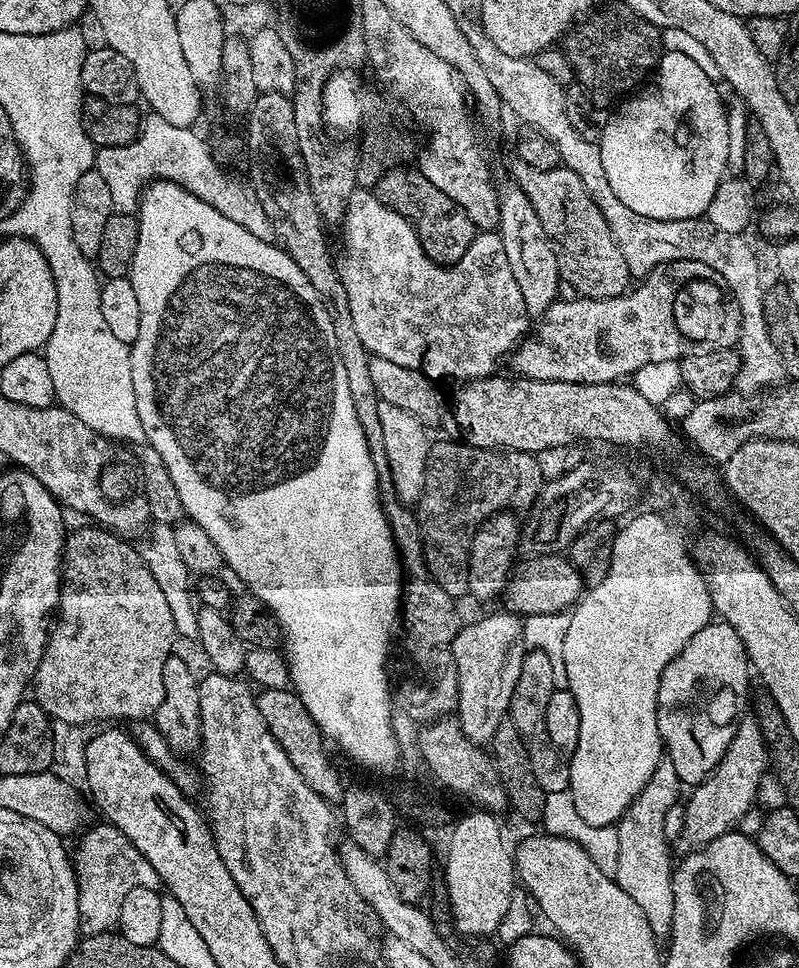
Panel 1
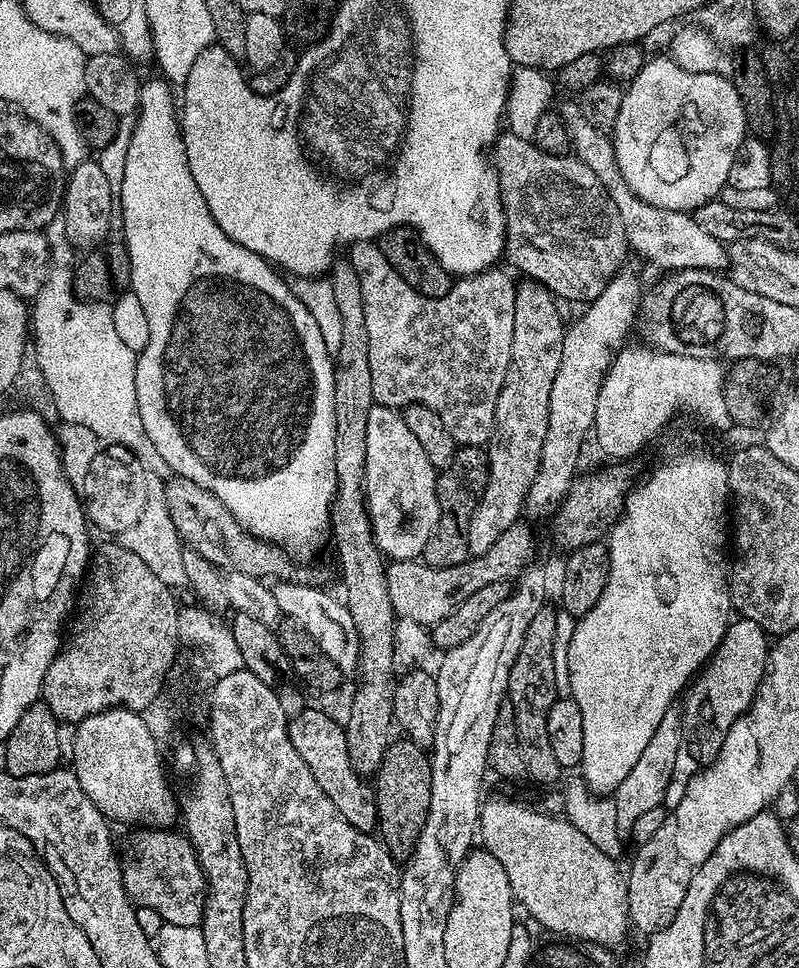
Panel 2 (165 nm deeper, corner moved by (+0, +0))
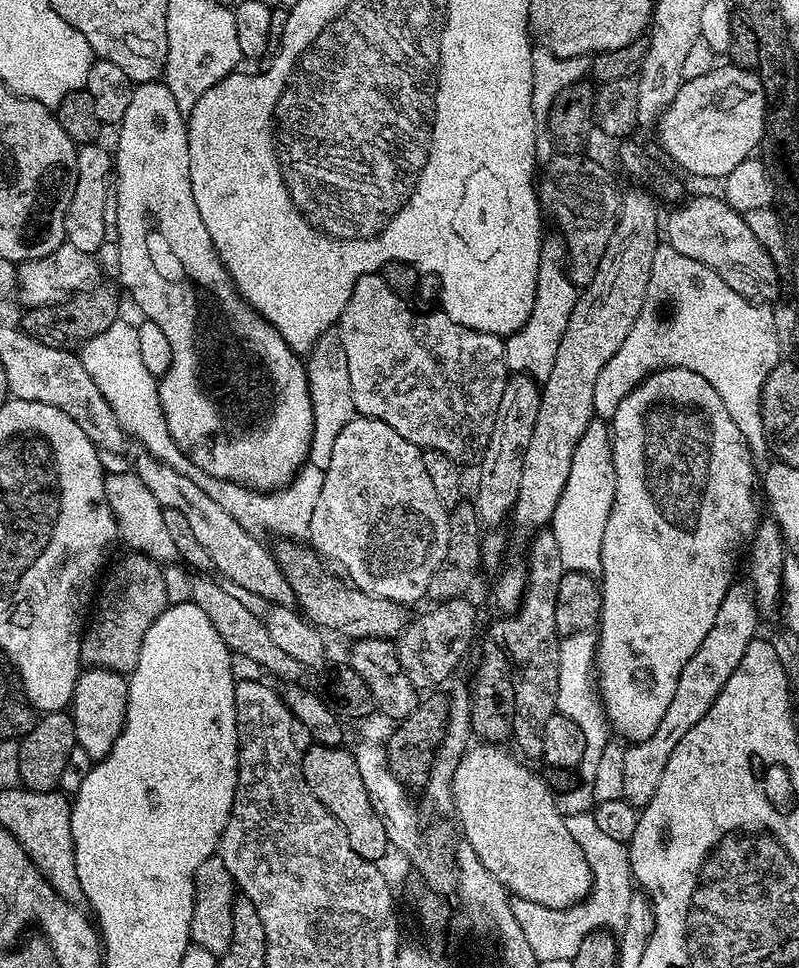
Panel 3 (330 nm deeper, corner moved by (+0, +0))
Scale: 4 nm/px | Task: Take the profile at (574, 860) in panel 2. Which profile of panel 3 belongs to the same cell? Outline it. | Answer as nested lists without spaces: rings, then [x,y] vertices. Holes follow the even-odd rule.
[[[476,742],[460,757],[452,775],[452,804],[460,819],[460,828],[468,839],[465,840],[467,847],[478,854],[482,866],[486,866],[515,899],[566,909],[588,898],[592,891],[592,871],[578,842],[574,842],[570,830],[566,830],[565,815],[556,804],[554,792],[542,777],[527,768],[529,765],[523,759],[509,752],[496,742]]]

